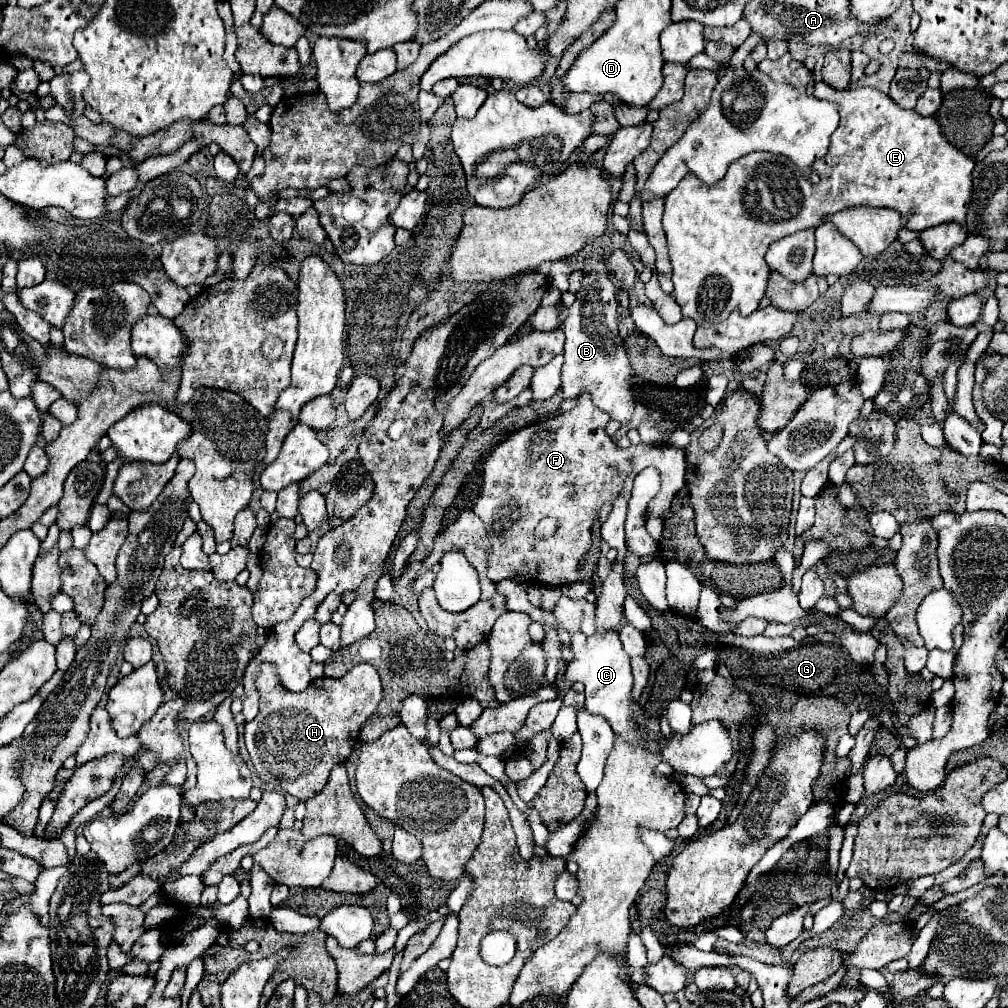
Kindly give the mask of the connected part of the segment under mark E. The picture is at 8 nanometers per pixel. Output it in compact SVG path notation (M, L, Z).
M820 80L814 84L814 96L834 102L840 112L840 126L832 134L828 154L814 166L820 176L818 184L804 178L796 164L784 156L752 152L732 162L726 176L716 186L708 186L696 180L696 176L686 176L664 198L666 210L662 222L668 238L668 256L672 262L672 296L682 308L682 316L692 318L698 326L720 324L734 310L742 316L752 314L766 292L770 276L770 268L764 262L768 246L794 232L818 228L828 214L836 214L852 206L894 208L906 216L912 212L910 224L906 224L910 230L926 230L942 222L966 222L974 160L964 156L944 138L936 118L924 118L914 110L904 110L888 94L876 88L834 90Z

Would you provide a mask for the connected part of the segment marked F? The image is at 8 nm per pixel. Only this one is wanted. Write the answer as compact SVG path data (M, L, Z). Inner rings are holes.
M580 394L576 402L566 414L518 430L498 444L484 462L482 494L474 512L484 522L492 542L488 576L494 582L510 578L512 572L520 574L526 582L548 586L562 587L582 580L578 564L590 548L590 528L598 520L602 504L608 500L614 502L622 490L620 482L608 488L606 480L626 480L630 472L640 472L648 466L658 468L662 472L662 488L648 504L648 516L662 516L670 508L678 488L686 484L686 458L680 450L648 444L626 450L618 448L606 434L610 416L594 406L590 394ZM544 516L556 518L558 528L554 536L528 544L528 536L534 534Z

